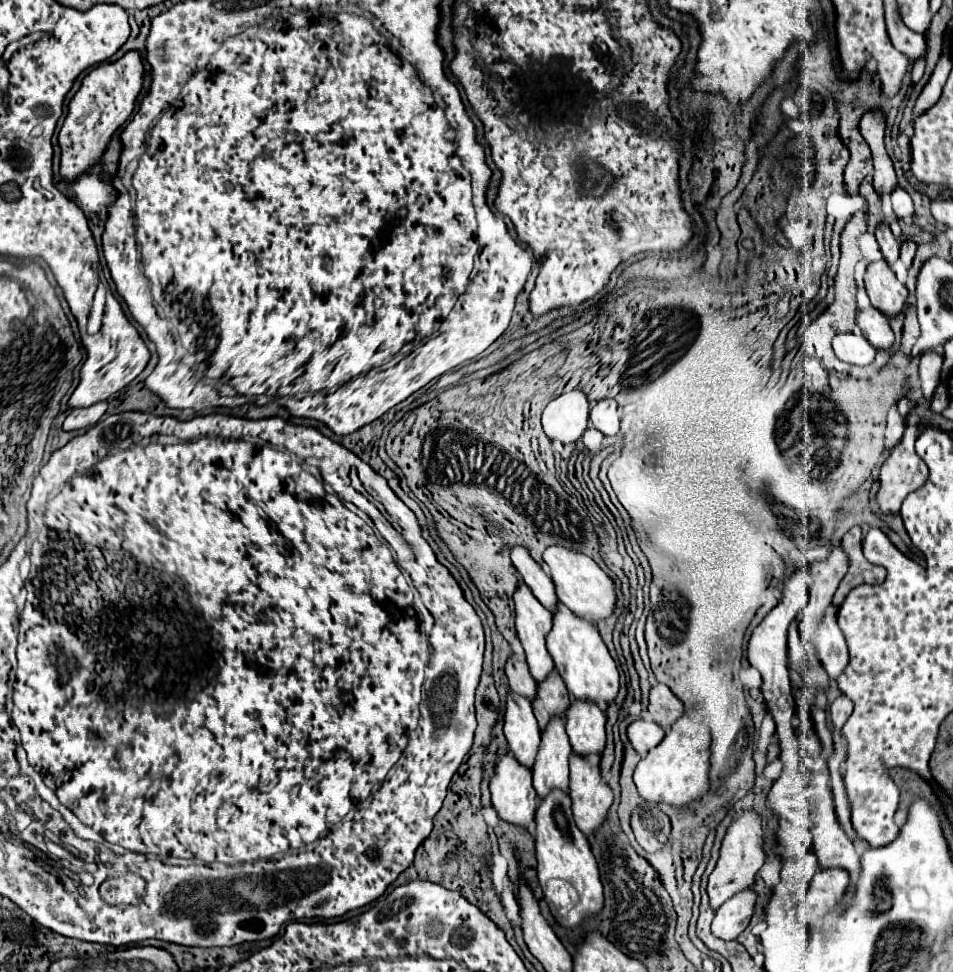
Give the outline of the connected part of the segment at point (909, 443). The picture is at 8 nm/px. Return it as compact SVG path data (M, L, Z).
M909 415L907 417L907 431L905 431L901 443L893 449L889 459L881 465L881 489L877 493L877 501L879 501L879 507L883 513L899 513L901 503L907 497L907 493L915 491L917 487L921 487L927 481L927 465L915 453L915 439L919 435L919 427L921 427L921 417Z

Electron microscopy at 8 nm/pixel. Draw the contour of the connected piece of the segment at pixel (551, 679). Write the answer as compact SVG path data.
M553 669L545 681L537 683L537 695L533 699L533 713L539 721L539 729L547 727L551 715L565 717L569 703L571 703L571 695L561 675Z

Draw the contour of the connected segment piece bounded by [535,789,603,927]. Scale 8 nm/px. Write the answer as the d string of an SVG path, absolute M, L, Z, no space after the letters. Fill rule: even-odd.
M551 789L547 793L547 797L543 797L539 801L539 807L535 811L535 825L537 825L535 851L537 851L537 861L539 861L539 867L537 867L539 883L541 883L541 887L545 887L545 883L549 879L563 879L577 889L579 901L569 911L567 921L565 921L567 927L575 927L583 919L591 917L593 913L599 913L599 909L603 907L603 885L601 885L597 861L589 849L589 843L573 821L569 793L561 791L561 789Z

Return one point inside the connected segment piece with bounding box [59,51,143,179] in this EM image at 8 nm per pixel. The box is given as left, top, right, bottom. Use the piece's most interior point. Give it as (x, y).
(106, 98)

